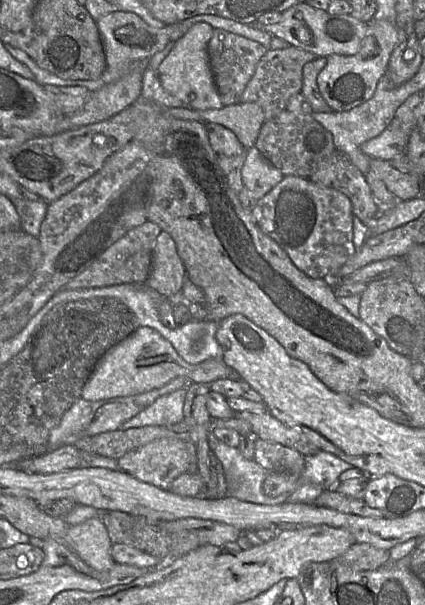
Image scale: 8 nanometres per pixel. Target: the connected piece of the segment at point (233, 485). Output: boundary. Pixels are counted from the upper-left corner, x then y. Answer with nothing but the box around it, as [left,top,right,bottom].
[208,433,289,505]

